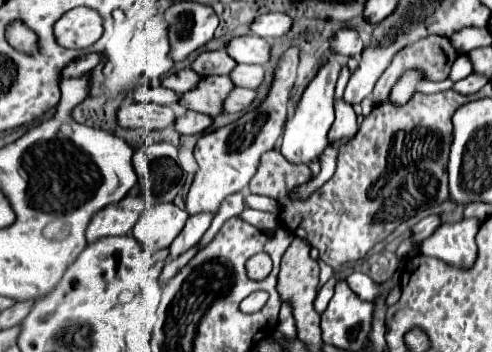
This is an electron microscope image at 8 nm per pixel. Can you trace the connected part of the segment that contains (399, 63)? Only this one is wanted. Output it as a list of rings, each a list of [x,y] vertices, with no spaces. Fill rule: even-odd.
[[[426,37],[412,47],[402,49],[402,53],[392,59],[390,67],[378,79],[372,99],[376,103],[384,103],[392,85],[406,69],[424,69],[430,81],[444,81],[450,73],[451,65],[448,63],[454,59],[456,51],[446,37]]]

